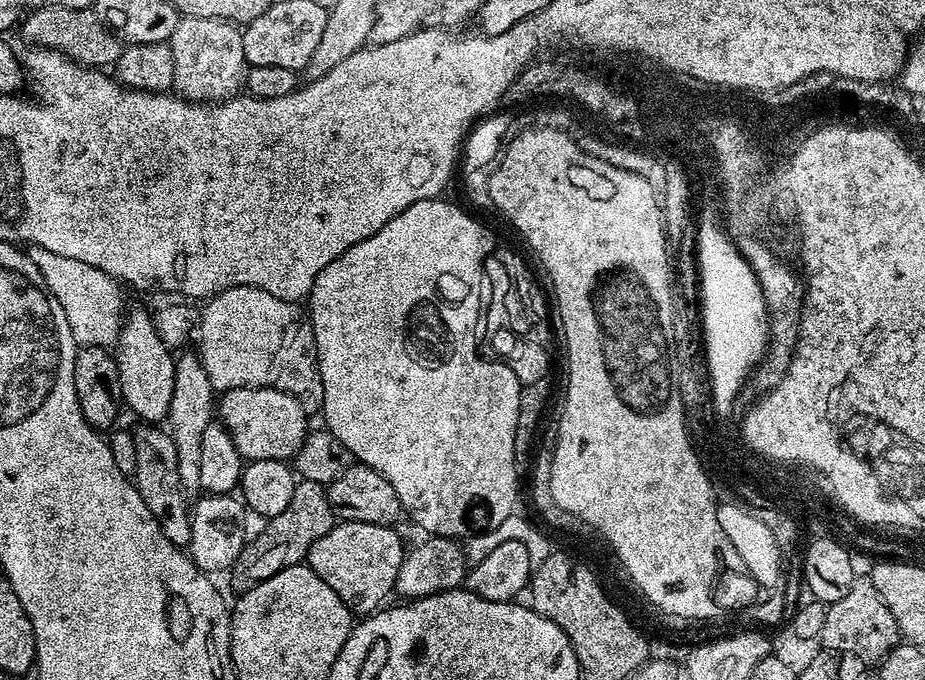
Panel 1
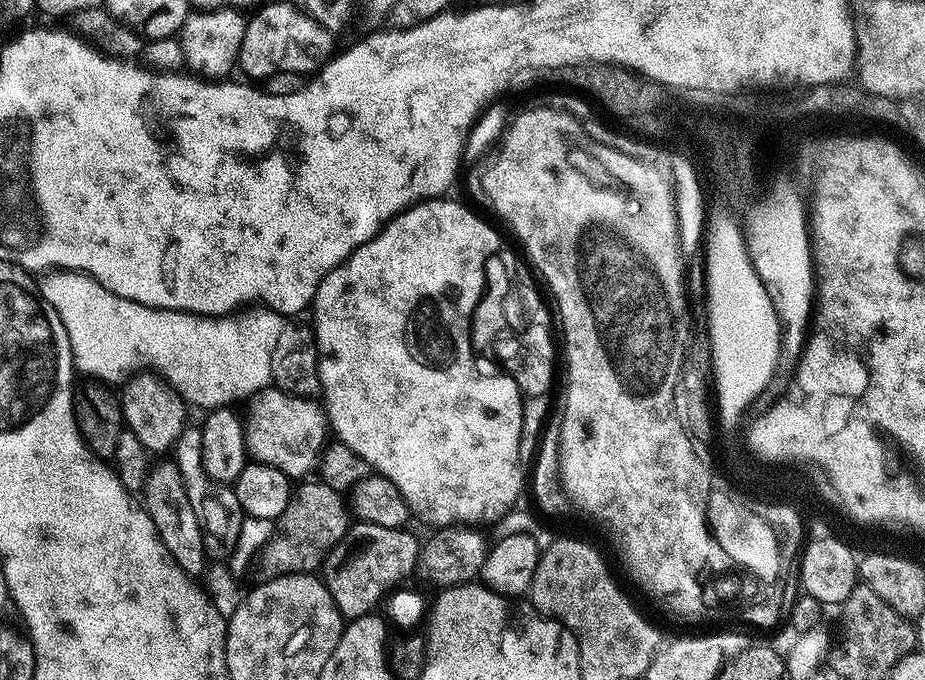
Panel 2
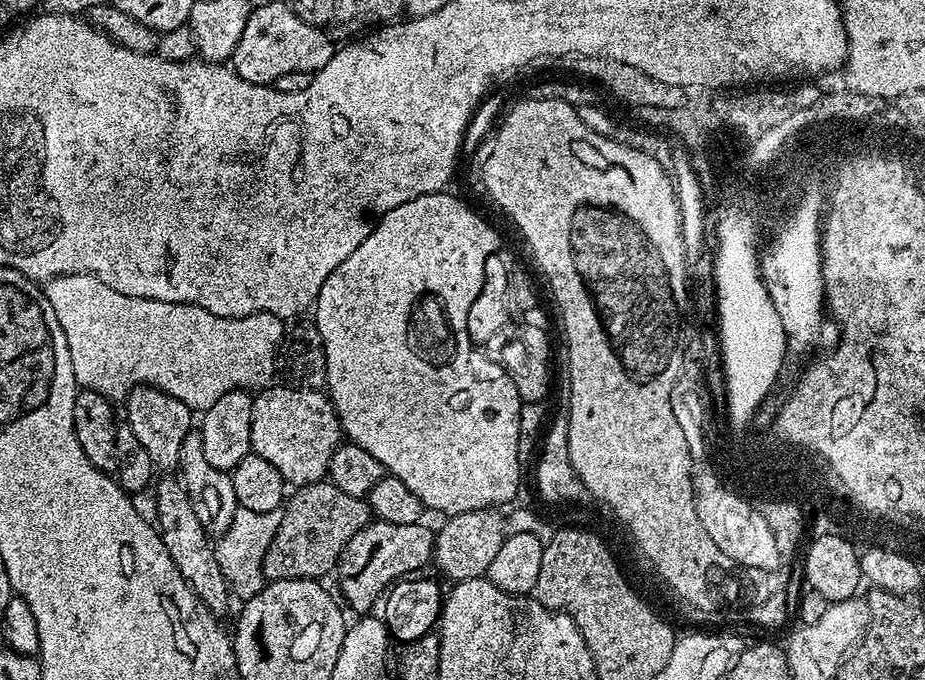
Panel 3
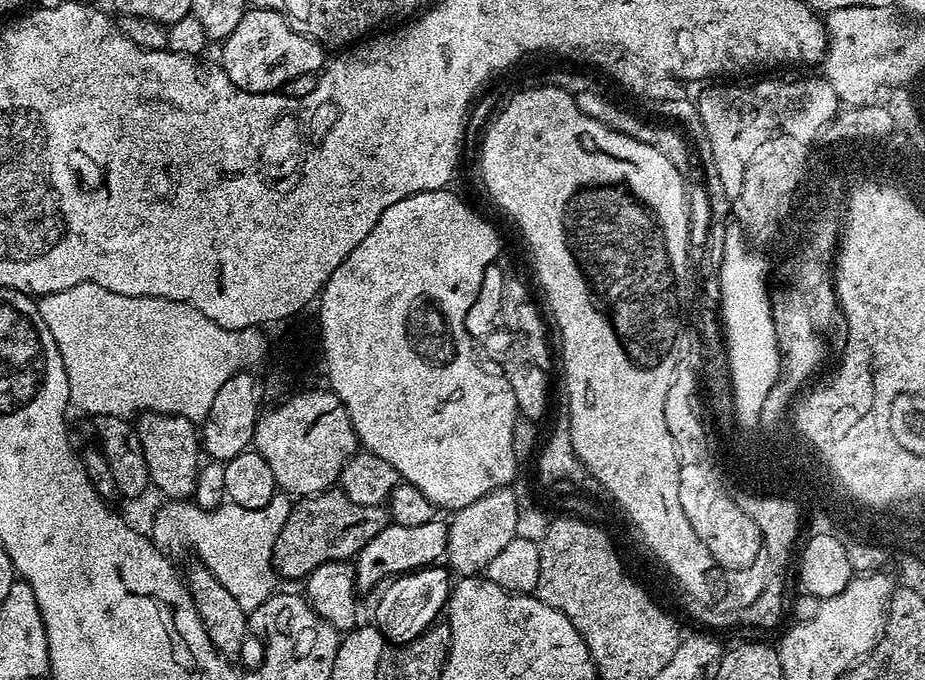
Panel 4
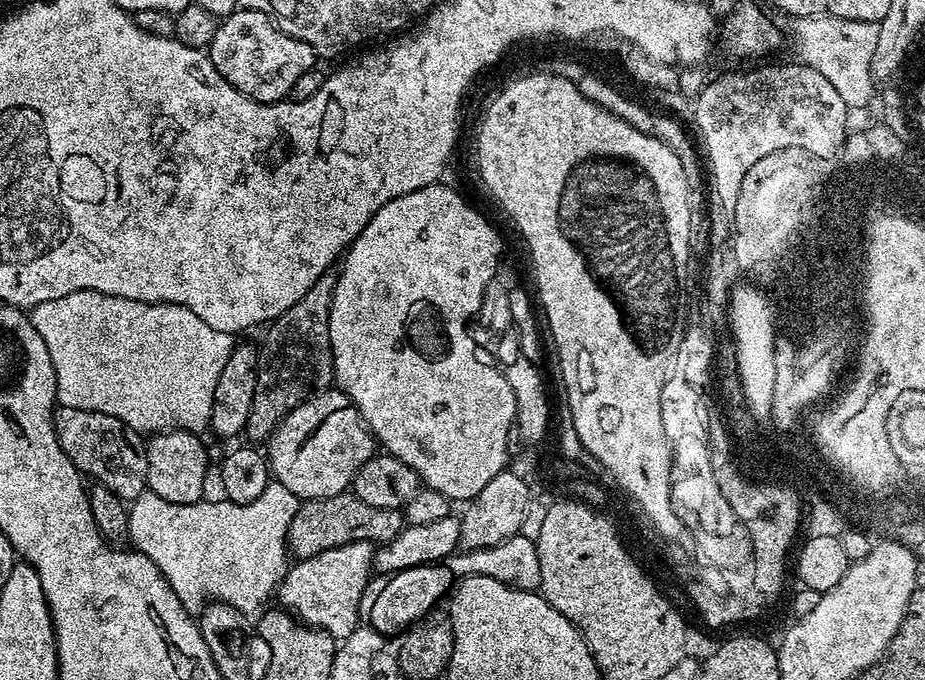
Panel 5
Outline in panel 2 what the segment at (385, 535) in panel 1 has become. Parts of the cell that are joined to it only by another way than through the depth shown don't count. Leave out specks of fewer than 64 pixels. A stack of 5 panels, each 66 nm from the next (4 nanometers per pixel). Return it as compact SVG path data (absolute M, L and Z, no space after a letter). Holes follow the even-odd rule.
M356 522L349 527L346 542L341 542L333 546L328 557L324 559L322 565L322 579L334 602L340 608L340 615L349 621L354 621L359 616L367 616L373 611L376 603L383 601L397 586L403 585L404 579L418 568L420 550L422 544L418 539L408 533L404 528L391 528L390 526L378 526L377 524L365 524Z

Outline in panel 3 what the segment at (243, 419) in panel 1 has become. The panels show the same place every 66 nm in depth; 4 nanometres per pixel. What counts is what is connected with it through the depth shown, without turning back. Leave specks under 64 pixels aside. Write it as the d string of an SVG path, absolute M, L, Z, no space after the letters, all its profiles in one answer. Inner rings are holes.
M265 386L252 396L250 442L255 455L266 458L292 486L319 484L328 475L331 456L342 443L340 419L323 391Z

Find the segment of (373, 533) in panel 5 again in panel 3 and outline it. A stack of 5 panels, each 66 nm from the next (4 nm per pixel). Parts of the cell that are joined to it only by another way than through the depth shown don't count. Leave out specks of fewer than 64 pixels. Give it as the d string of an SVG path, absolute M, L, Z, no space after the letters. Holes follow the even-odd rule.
M321 482L302 484L287 497L281 511L281 524L266 550L263 570L265 581L324 578L336 567L342 550L358 530L373 519L371 509L363 499L351 497L338 486Z

